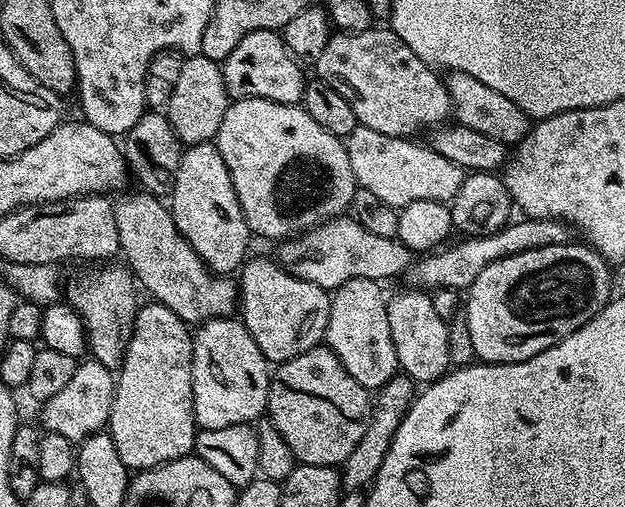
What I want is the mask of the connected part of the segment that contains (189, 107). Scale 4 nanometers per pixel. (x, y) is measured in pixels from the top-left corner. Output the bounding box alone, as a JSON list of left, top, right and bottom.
[164,54,232,145]

